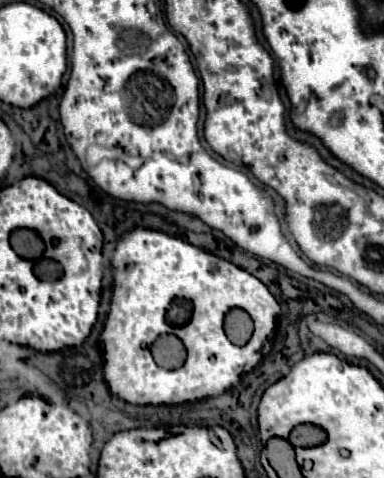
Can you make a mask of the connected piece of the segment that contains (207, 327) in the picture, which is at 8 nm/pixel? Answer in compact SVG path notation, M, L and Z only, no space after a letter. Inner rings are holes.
M136 227L118 241L112 265L114 293L100 339L104 341L104 379L110 391L120 399L134 405L176 405L216 397L218 381L220 393L228 391L244 373L252 371L260 363L260 359L270 351L272 337L275 336L277 322L281 316L280 305L262 281L258 281L244 269L236 267L234 263L216 257L196 245L190 245L188 241L172 237L164 231ZM232 307L248 311L254 319L254 335L244 347L230 343L222 329L224 315ZM162 333L174 333L176 337L182 337L188 351L188 357L182 367L166 371L154 363L150 355L150 345Z

